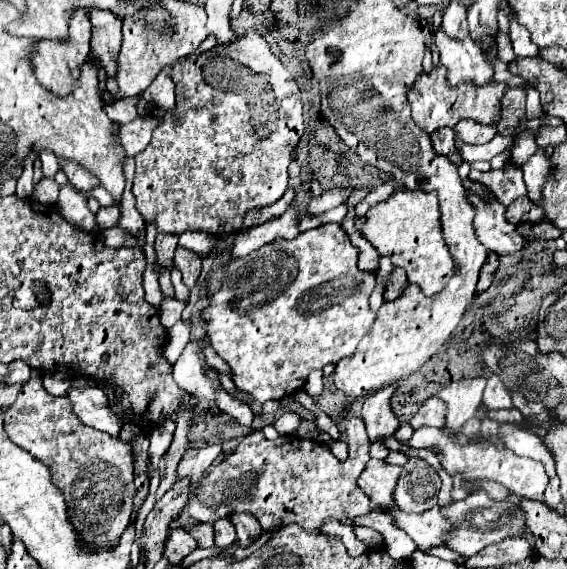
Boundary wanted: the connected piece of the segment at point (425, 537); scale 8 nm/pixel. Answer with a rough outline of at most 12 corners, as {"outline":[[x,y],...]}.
{"outline":[[440,506],[422,514],[390,510],[420,550],[444,546],[452,522]]}

